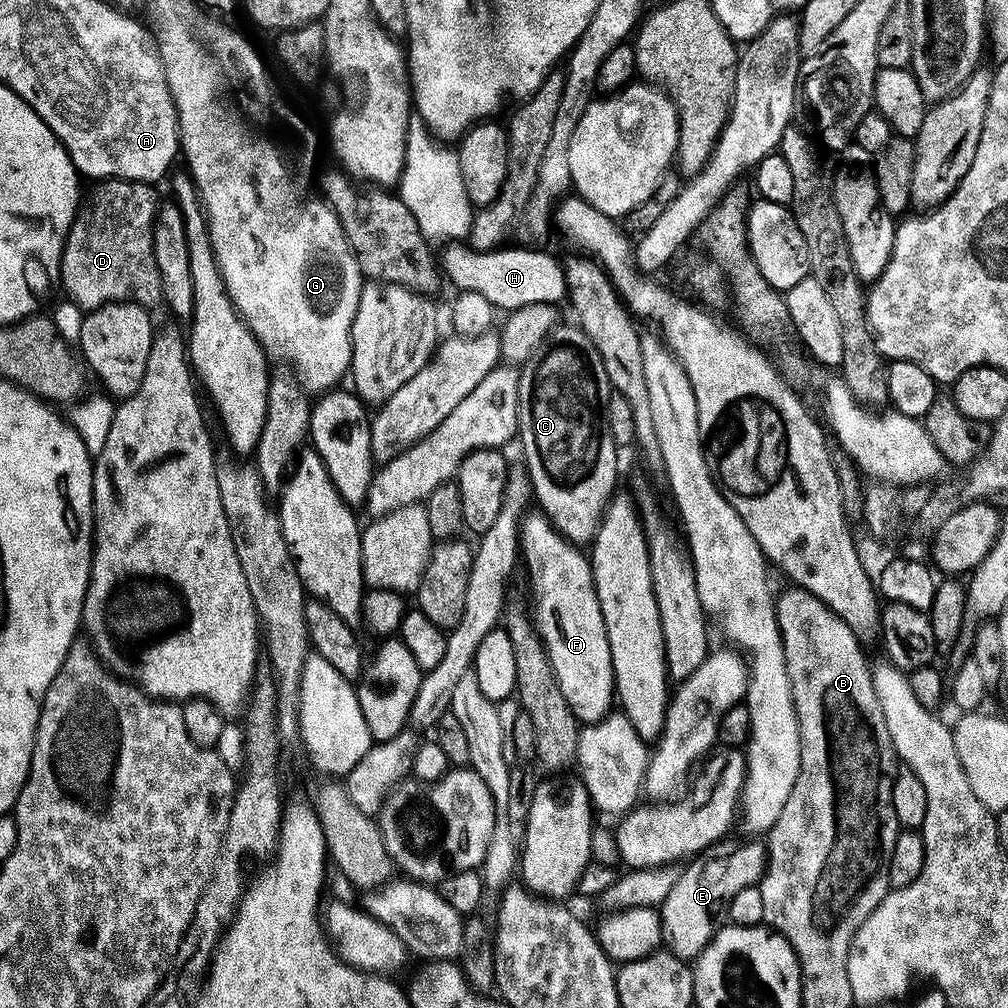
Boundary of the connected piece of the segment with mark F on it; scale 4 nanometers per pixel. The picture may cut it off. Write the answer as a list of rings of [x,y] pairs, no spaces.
[[[532,515],[523,517],[519,546],[532,579],[530,616],[562,690],[562,698],[566,698],[581,725],[598,724],[613,711],[616,683],[592,566],[589,557],[585,553],[583,556],[577,545],[565,540],[547,516]]]

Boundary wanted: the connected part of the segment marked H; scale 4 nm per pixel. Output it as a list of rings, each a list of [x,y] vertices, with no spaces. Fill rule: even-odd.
[[[448,242],[443,245],[444,253],[439,253],[438,256],[438,264],[442,269],[442,276],[445,281],[448,280],[453,284],[453,289],[463,290],[466,292],[477,292],[478,294],[482,294],[482,298],[486,298],[486,302],[492,304],[493,309],[500,310],[500,308],[504,308],[503,311],[505,313],[514,312],[519,308],[524,306],[534,306],[535,304],[551,304],[553,306],[559,305],[559,300],[562,301],[566,296],[566,289],[564,287],[564,269],[565,265],[563,263],[559,264],[558,261],[555,260],[554,257],[551,256],[548,252],[539,252],[536,248],[508,248],[509,246],[503,247],[501,250],[489,251],[487,254],[481,254],[479,251],[476,251],[467,243],[464,242]]]

